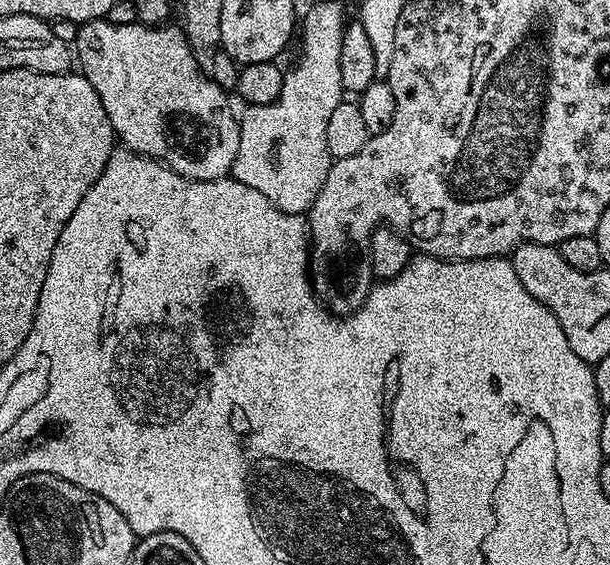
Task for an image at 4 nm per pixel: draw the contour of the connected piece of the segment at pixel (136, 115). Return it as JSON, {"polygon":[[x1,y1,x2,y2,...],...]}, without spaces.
{"polygon":[[108,20,86,22,78,30,75,58,81,61,80,73,103,100,116,141,124,149,164,162,175,173,195,182,224,178,232,171,235,156,239,156,241,123,238,115,233,115,230,95,213,82,202,63,197,63,198,55,186,40,184,30,173,24,147,26,138,21,115,24]]}

